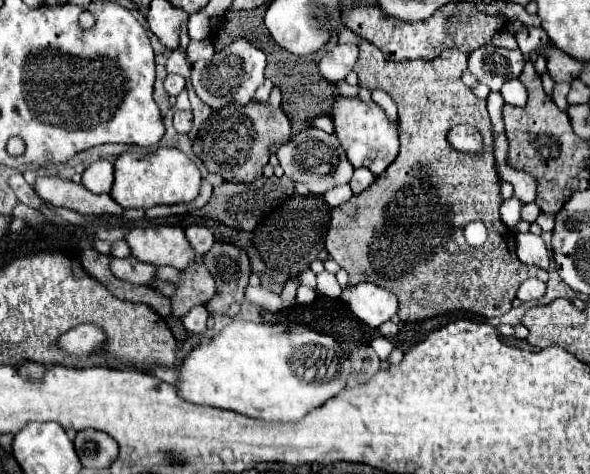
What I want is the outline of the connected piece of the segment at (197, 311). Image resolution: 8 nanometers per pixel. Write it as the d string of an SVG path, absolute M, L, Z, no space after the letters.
M195 305L187 315L181 317L181 323L183 323L183 327L185 327L189 333L193 333L193 335L203 335L205 329L207 329L207 327L205 327L207 317L209 317L207 309L205 309L203 305Z

